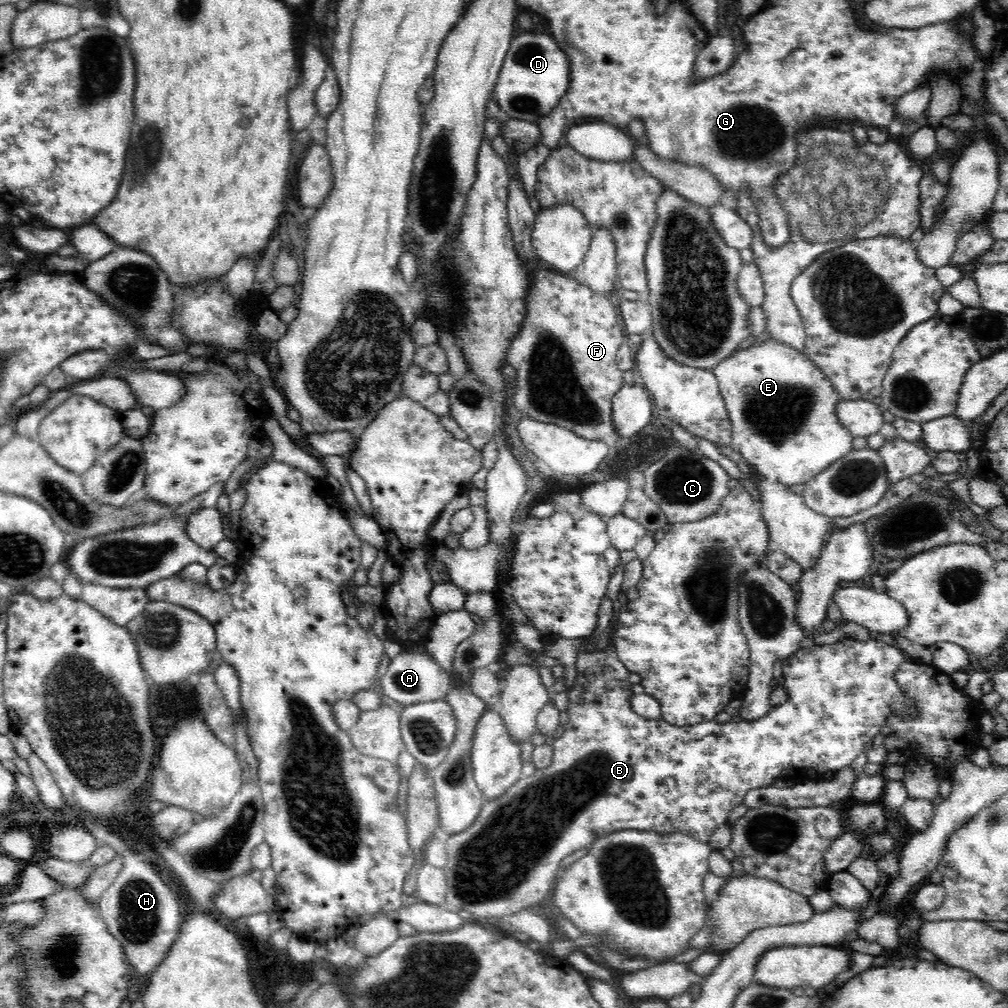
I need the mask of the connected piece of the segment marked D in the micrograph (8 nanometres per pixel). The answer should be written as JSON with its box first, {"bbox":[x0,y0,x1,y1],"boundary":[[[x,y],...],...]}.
{"bbox":[492,30,570,125],"boundary":[[[525,30],[512,39],[492,97],[496,98],[494,101],[498,101],[498,107],[511,118],[538,125],[542,115],[548,116],[548,112],[552,112],[560,104],[560,100],[568,92],[568,84],[570,84],[568,53],[562,50],[558,41],[552,35],[546,34],[546,31]]]}

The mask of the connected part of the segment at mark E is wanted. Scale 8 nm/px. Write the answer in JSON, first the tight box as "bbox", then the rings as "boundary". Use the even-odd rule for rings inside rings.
{"bbox":[713,339,854,486],"boundary":[[[760,339],[747,348],[736,350],[733,355],[718,363],[713,368],[713,372],[720,384],[720,392],[724,397],[724,403],[728,409],[731,422],[750,422],[750,426],[754,426],[754,430],[750,430],[750,434],[746,434],[746,430],[742,430],[742,446],[738,446],[738,452],[743,456],[744,467],[758,470],[758,472],[754,472],[758,480],[778,478],[778,482],[786,482],[786,486],[804,484],[813,479],[819,472],[822,472],[827,466],[840,458],[844,458],[853,450],[852,439],[854,436],[840,424],[836,414],[836,405],[838,401],[842,400],[839,392],[836,392],[836,389],[831,385],[830,379],[803,352],[775,340]]]}

